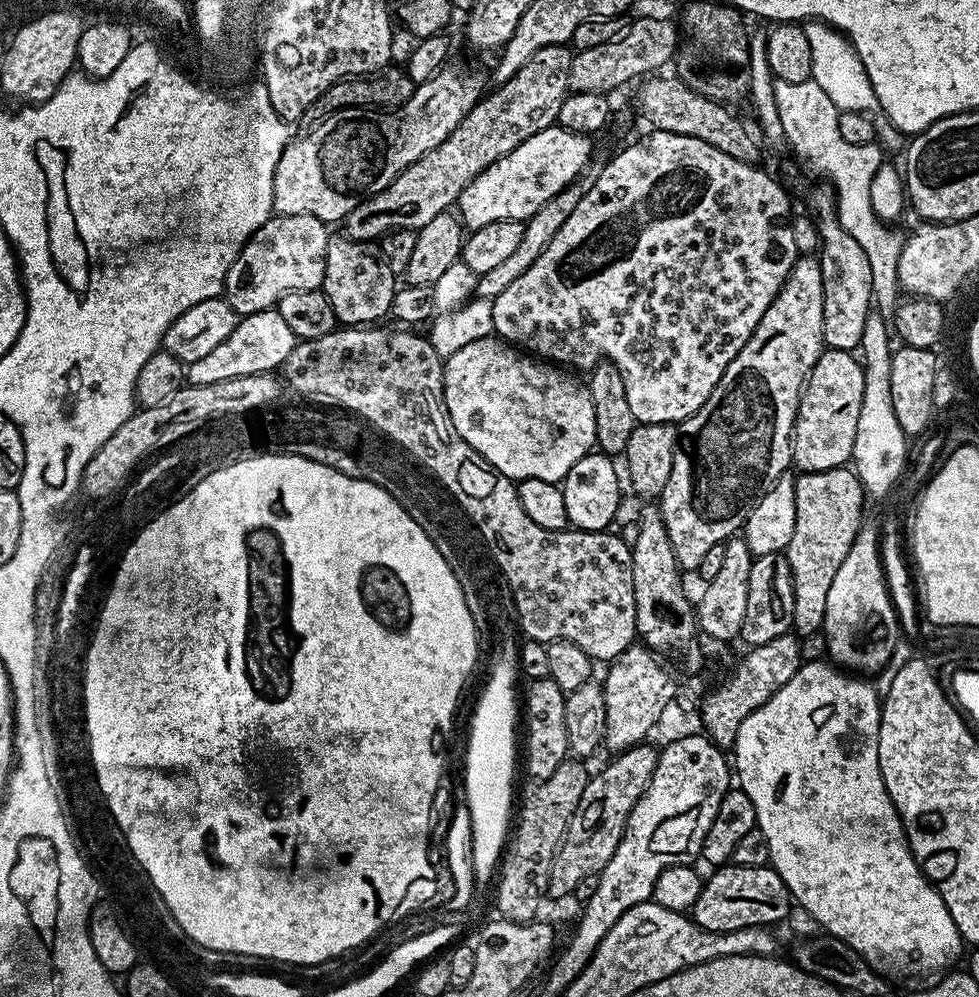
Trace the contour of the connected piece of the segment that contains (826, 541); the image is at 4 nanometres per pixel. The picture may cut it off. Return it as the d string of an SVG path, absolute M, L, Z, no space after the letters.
M848 466L821 472L800 472L794 483L796 521L786 549L794 582L792 627L801 637L807 638L815 632L817 635L824 627L826 598L830 594L834 574L838 574L838 566L846 562L846 554L850 554L850 546L854 546L854 538L866 520L866 493L855 471Z

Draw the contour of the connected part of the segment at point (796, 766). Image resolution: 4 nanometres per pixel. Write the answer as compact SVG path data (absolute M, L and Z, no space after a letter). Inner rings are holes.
M801 663L794 678L790 678L786 686L779 688L765 704L758 706L758 710L754 710L746 718L746 722L742 722L742 726L738 726L734 745L735 779L736 776L740 779L737 780L738 787L750 798L750 802L754 802L756 827L765 835L766 844L769 846L770 866L788 887L791 899L804 906L817 919L819 927L827 935L836 936L849 944L873 970L885 977L905 976L908 980L914 979L915 976L935 977L953 967L951 964L960 956L962 937L956 929L954 918L950 918L950 910L946 910L940 893L936 891L932 881L925 878L916 864L916 859L912 857L908 837L904 835L904 824L900 821L900 816L896 813L896 807L892 805L892 799L884 785L878 762L881 697L877 695L871 683L867 684L864 681L867 679L856 674L845 674L839 667L828 664Z

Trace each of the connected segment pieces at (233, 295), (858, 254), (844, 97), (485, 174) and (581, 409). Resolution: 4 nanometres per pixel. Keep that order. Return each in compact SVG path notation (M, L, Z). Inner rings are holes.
M273 214L267 222L258 226L256 233L237 252L235 260L227 265L223 277L223 295L228 305L236 311L237 317L269 311L291 292L323 289L330 239L328 232L329 225L314 218L314 214Z
M816 182L808 192L808 208L816 215L814 231L818 237L818 259L824 291L824 342L828 348L859 349L862 329L873 307L871 270L866 253L842 228L836 213L836 194L828 182Z
M808 22L803 25L806 38L810 38L810 54L814 54L812 79L818 86L826 90L826 95L834 102L840 112L875 113L880 107L874 94L874 86L870 86L870 78L862 66L862 58L858 58L856 48L848 37L837 32L831 24Z
M559 126L547 128L526 138L526 142L522 142L517 148L510 150L510 154L498 158L498 162L494 162L486 170L482 170L482 174L478 174L478 178L474 178L464 187L458 201L459 219L469 229L475 230L495 220L519 222L519 220L526 219L527 216L534 215L543 204L550 203L567 184L574 183L576 175L587 166L588 159L592 156L592 144L588 140L591 139L587 135Z
M495 335L484 336L481 340L470 342L462 346L457 352L449 351L442 364L442 399L445 413L459 436L472 447L477 454L488 464L489 469L495 470L502 476L509 476L513 482L519 482L526 478L542 478L551 484L560 484L565 474L578 462L578 458L588 455L596 444L596 423L594 422L594 402L590 398L587 387L579 384L572 376L571 371L557 366L551 362L545 362L532 354L525 354L519 347L513 346L509 341L497 338Z

